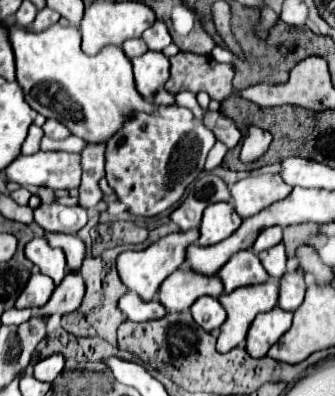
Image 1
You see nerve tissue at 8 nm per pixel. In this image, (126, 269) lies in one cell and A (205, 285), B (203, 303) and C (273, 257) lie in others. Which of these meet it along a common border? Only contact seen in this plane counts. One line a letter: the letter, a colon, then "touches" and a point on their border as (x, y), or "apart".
A: touches (164, 280)
B: apart
C: apart

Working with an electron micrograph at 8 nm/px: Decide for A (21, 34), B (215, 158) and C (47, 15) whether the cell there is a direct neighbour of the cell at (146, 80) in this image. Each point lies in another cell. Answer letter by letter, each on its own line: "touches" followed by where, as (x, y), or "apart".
A: touches (135, 83)
B: apart
C: apart

